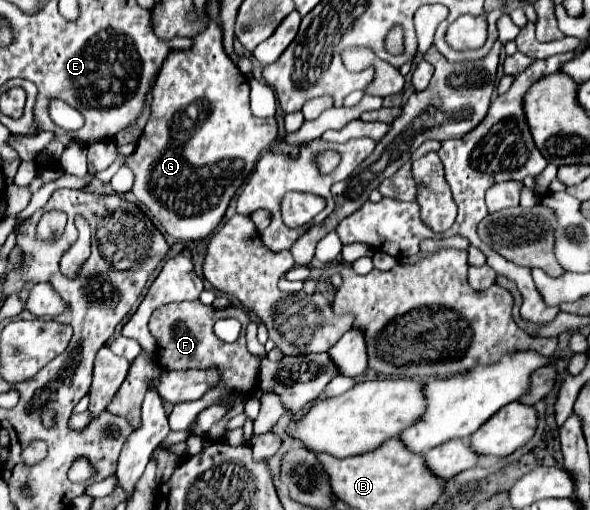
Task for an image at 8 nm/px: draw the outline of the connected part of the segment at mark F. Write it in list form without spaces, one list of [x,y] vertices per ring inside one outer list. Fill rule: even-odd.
[[[183,301],[183,303],[169,303],[151,315],[149,331],[157,339],[157,363],[161,369],[207,369],[211,365],[217,365],[223,373],[223,383],[227,385],[227,391],[223,393],[221,401],[231,405],[227,395],[231,393],[245,393],[249,395],[257,387],[257,369],[259,369],[259,357],[251,355],[245,345],[245,329],[249,325],[249,315],[243,307],[227,307],[227,309],[213,309],[203,305],[201,301]],[[223,317],[235,317],[243,323],[241,337],[235,343],[225,343],[215,337],[213,325],[217,319]]]

